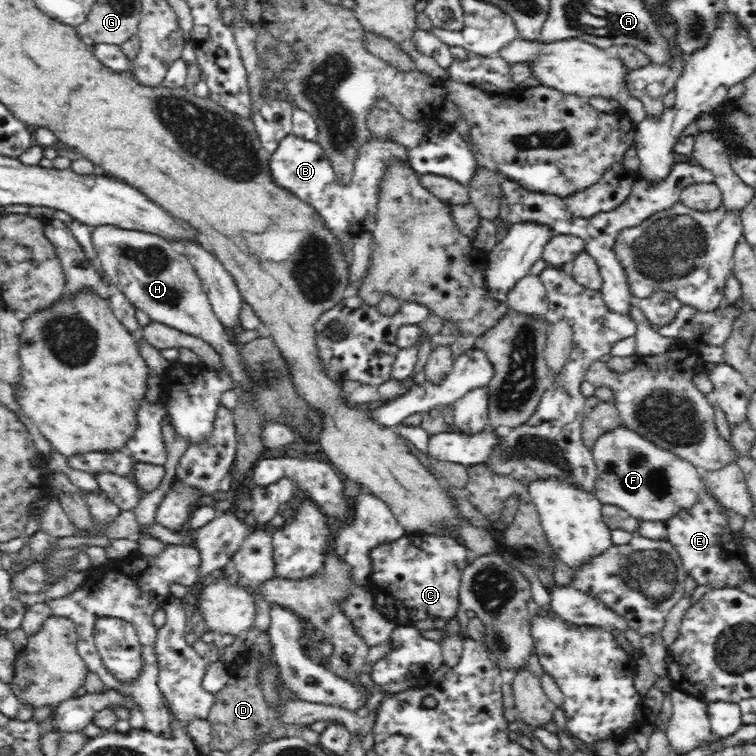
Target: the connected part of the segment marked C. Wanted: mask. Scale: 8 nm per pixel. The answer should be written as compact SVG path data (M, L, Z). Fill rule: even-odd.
M412 533L394 542L378 543L368 552L373 608L398 624L434 618L443 622L458 616L458 588L469 555L452 536L430 533Z

